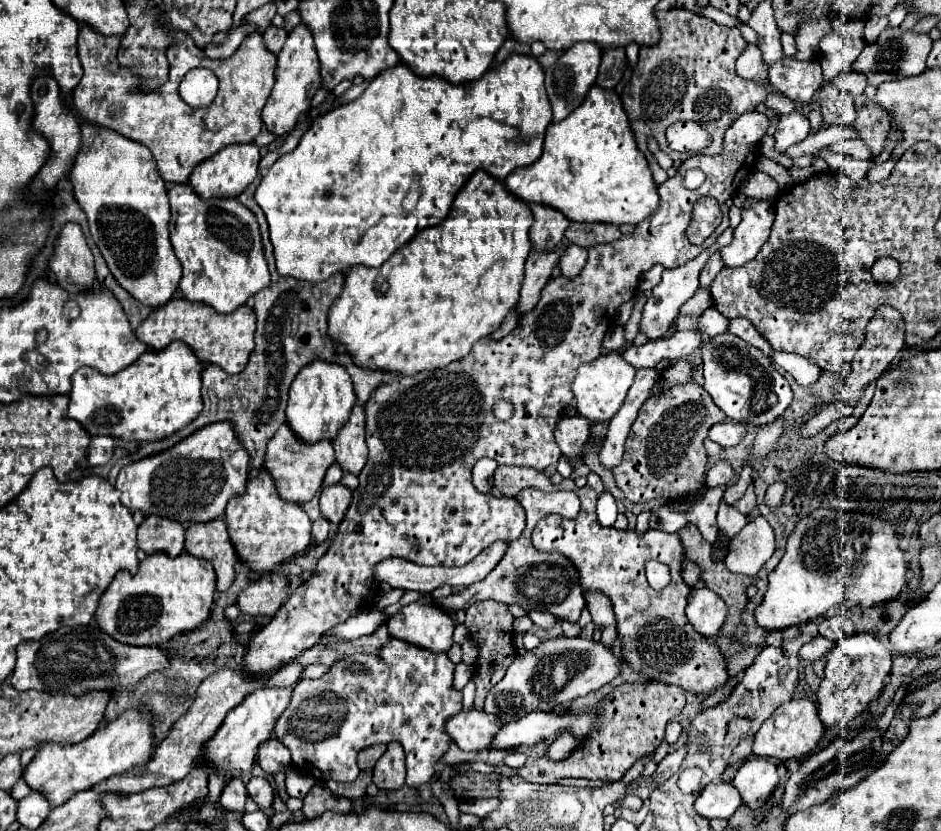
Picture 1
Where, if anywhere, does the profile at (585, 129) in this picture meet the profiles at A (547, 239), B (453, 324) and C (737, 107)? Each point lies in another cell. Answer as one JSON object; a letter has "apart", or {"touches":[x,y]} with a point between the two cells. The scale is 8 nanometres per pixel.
{"A":{"touches":[552,208]},"B":{"touches":[514,195]},"C":{"touches":[635,142]}}

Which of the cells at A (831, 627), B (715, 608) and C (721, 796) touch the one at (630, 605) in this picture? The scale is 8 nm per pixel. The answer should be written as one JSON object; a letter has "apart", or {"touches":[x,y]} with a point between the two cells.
{"A":"apart","B":{"touches":[690,622]},"C":"apart"}

